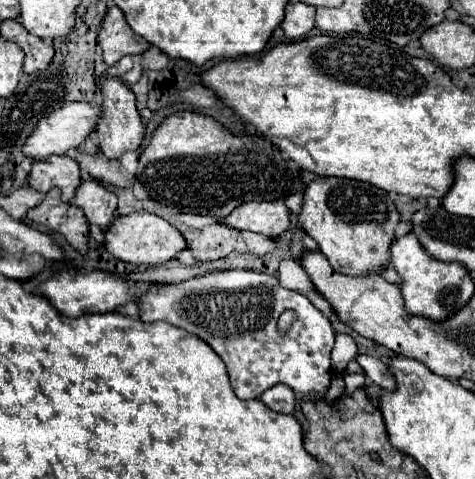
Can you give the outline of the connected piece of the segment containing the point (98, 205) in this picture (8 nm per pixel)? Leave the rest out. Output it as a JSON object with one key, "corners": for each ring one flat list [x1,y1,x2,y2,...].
{"corners":[[83,181,71,203,81,207,87,221,91,225,99,225,103,231,109,229,117,209,117,197,99,181]]}

